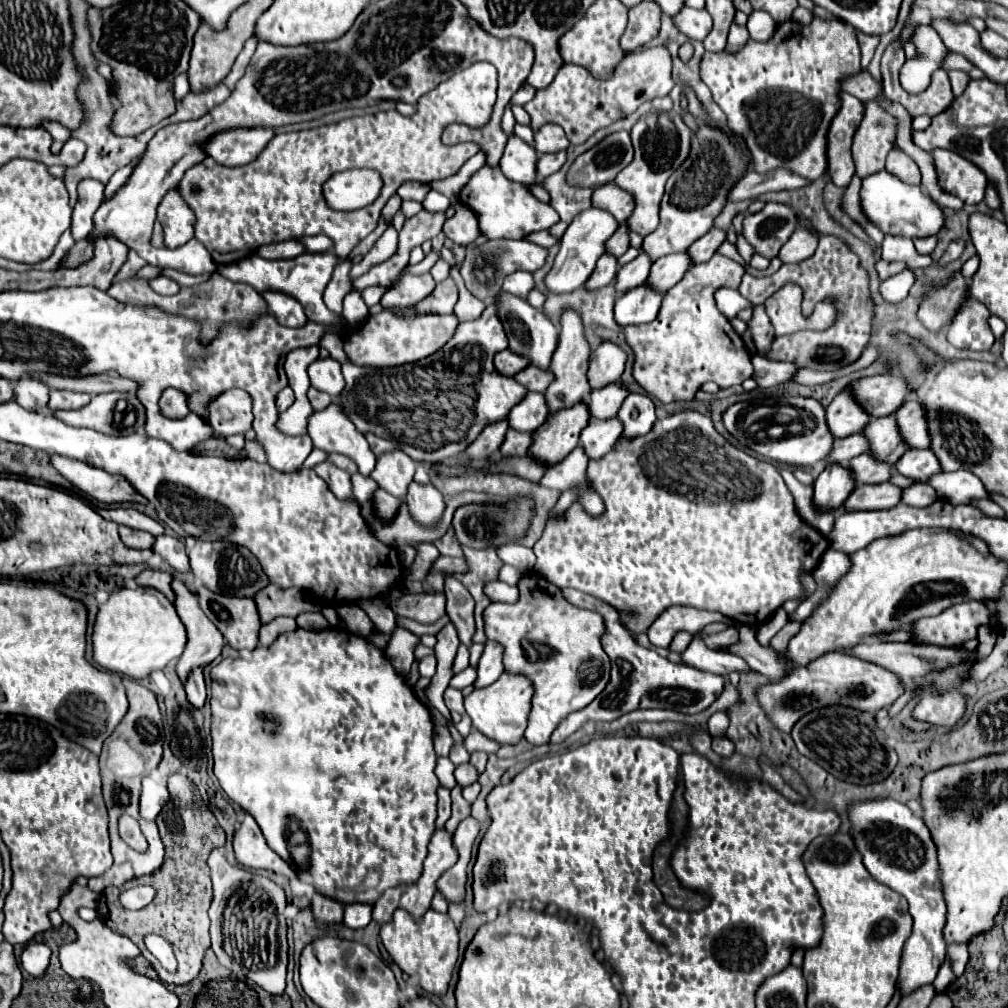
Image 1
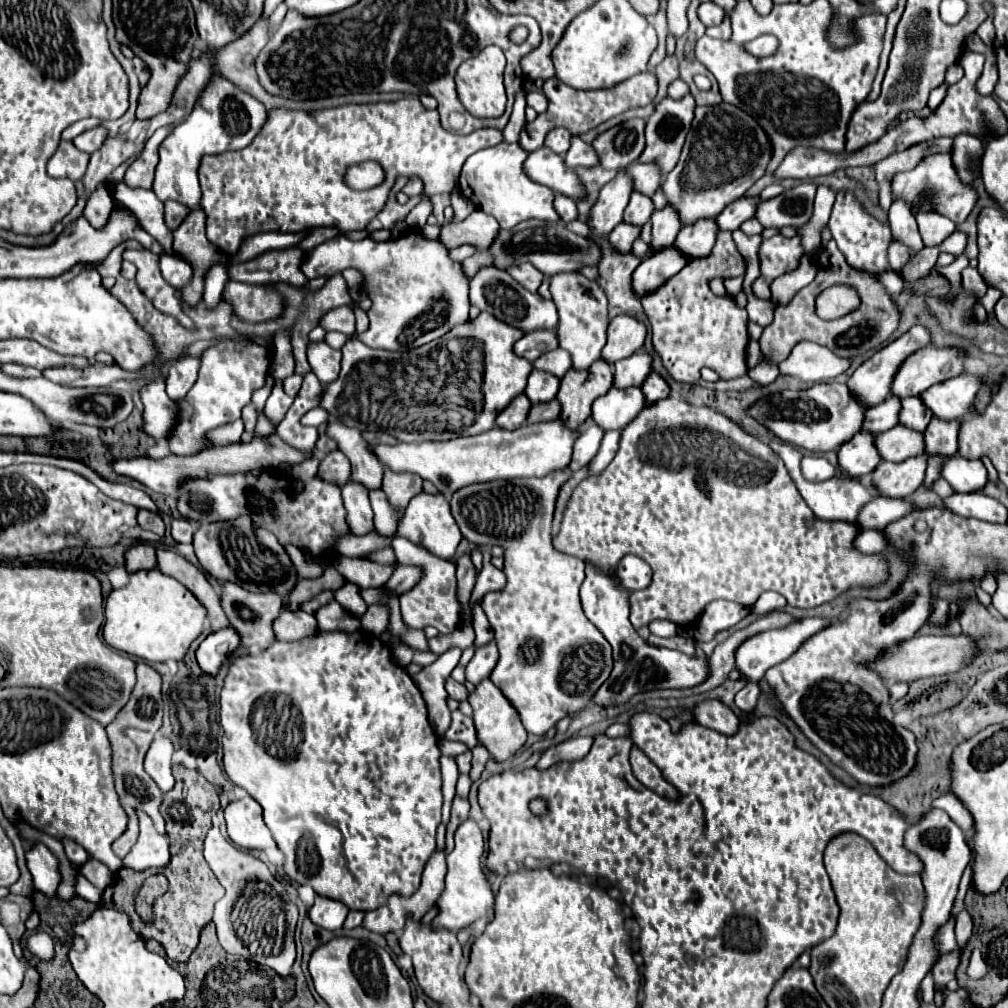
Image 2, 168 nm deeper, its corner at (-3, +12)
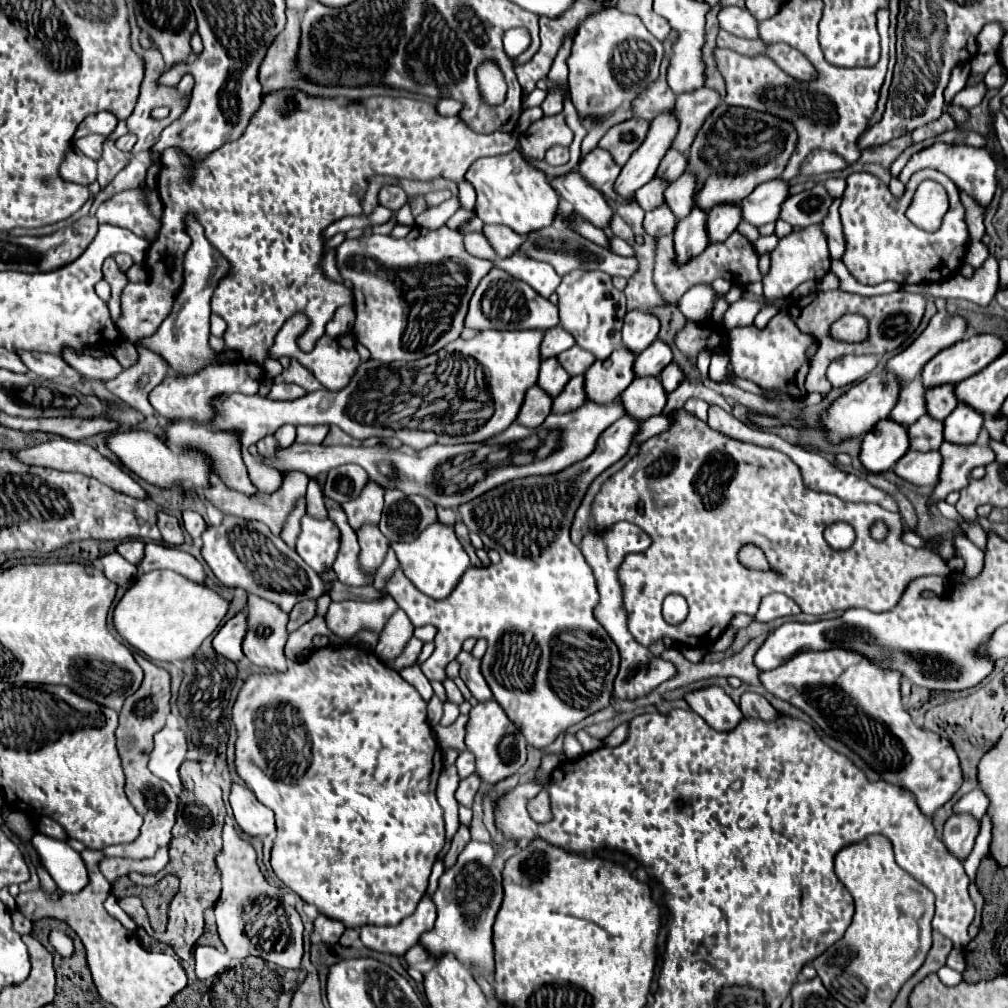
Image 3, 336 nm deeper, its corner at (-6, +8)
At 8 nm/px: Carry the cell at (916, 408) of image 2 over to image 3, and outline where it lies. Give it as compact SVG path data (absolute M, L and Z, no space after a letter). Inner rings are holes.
M945 383L939 387L931 387L927 391L927 413L937 419L945 419L959 405L955 395L955 385Z

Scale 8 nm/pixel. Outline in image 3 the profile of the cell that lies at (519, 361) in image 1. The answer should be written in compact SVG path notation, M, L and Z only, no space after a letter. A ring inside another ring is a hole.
M553 327L549 331L545 331L545 339L541 343L541 359L547 357L557 357L561 351L567 351L575 345L573 335L569 335L567 331L563 331L563 327Z

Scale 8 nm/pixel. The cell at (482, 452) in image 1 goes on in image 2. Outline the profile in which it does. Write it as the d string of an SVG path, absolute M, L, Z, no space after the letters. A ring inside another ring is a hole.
M522 393L522 395L518 395L518 397L498 415L496 425L502 427L502 429L512 431L512 429L524 425L526 415L528 415L528 409L530 409L530 401L528 401L528 397Z

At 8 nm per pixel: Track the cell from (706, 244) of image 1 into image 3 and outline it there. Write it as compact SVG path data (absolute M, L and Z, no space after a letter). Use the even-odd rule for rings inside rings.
M773 179L773 183L761 183L745 203L741 203L743 209L743 221L749 221L757 227L765 223L775 223L781 213L781 203L789 197L789 183L783 179Z

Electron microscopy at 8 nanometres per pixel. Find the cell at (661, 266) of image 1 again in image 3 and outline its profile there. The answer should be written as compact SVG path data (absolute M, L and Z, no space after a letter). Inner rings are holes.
M723 205L721 207L713 207L713 211L709 211L709 219L707 219L707 233L711 243L717 241L725 241L741 223L741 209L739 205Z

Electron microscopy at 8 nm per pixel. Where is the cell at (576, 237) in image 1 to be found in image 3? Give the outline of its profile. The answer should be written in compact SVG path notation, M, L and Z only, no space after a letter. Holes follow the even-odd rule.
M673 107L665 113L659 113L647 131L647 137L643 145L631 155L631 159L623 165L621 175L617 177L615 191L623 197L633 197L635 189L643 187L655 177L655 171L665 157L665 153L671 149L671 143L677 135L677 115Z

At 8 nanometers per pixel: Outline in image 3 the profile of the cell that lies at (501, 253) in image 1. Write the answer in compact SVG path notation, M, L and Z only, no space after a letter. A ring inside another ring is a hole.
M545 227L541 231L533 231L529 235L525 235L525 243L523 247L519 249L521 253L525 253L527 257L531 259L537 259L537 261L545 261L549 265L553 265L553 269L559 273L559 275L565 275L573 269L587 269L587 271L603 271L603 273L609 273L609 275L621 275L625 279L633 277L637 273L637 259L635 257L621 257L617 253L611 253L591 241L587 241L585 237L569 231L569 229L555 229L555 227Z

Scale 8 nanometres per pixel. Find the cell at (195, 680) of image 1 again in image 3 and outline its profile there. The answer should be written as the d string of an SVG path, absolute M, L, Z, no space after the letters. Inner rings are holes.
M239 611L235 617L231 617L215 635L213 639L213 647L217 653L221 653L223 657L231 659L231 661L241 661L243 659L243 651L241 651L241 643L247 631L247 623L245 623L245 611Z

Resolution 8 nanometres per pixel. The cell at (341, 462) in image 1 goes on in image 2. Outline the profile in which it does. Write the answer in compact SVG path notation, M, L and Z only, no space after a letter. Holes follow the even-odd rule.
M340 449L330 451L322 461L320 461L320 469L318 475L334 485L344 485L350 477L350 461L346 459L346 455Z

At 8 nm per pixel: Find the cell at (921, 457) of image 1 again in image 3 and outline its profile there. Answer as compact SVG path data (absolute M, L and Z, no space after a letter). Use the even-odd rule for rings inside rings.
M959 403L959 407L945 419L945 439L951 443L975 443L983 427L983 415L973 407Z

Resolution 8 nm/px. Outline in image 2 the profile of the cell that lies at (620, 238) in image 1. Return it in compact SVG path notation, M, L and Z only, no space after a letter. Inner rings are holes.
M632 193L630 203L624 211L624 223L634 223L634 227L642 227L650 215L652 215L654 207L650 203L650 197L640 195L640 193Z

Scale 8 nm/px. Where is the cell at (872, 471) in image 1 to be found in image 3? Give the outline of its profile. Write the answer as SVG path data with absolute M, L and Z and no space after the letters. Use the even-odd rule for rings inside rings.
M923 415L917 423L909 425L911 449L917 451L933 451L943 443L943 421L933 419L931 415Z

